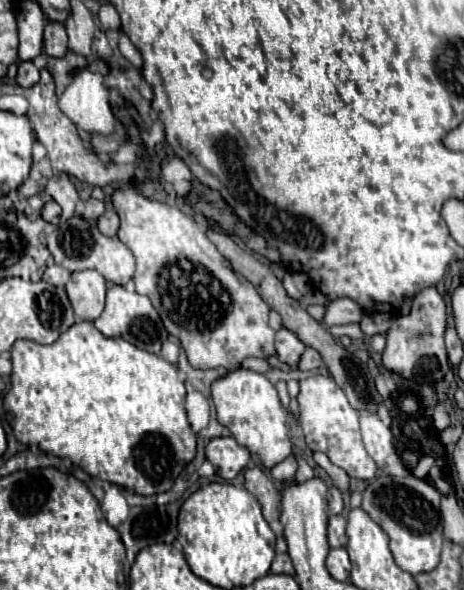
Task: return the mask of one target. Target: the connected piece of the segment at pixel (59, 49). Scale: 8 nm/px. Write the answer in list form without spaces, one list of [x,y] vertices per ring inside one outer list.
[[[53,21],[47,23],[43,51],[49,57],[65,57],[65,53],[67,53],[67,33],[65,33],[65,27],[61,23],[53,23]]]

